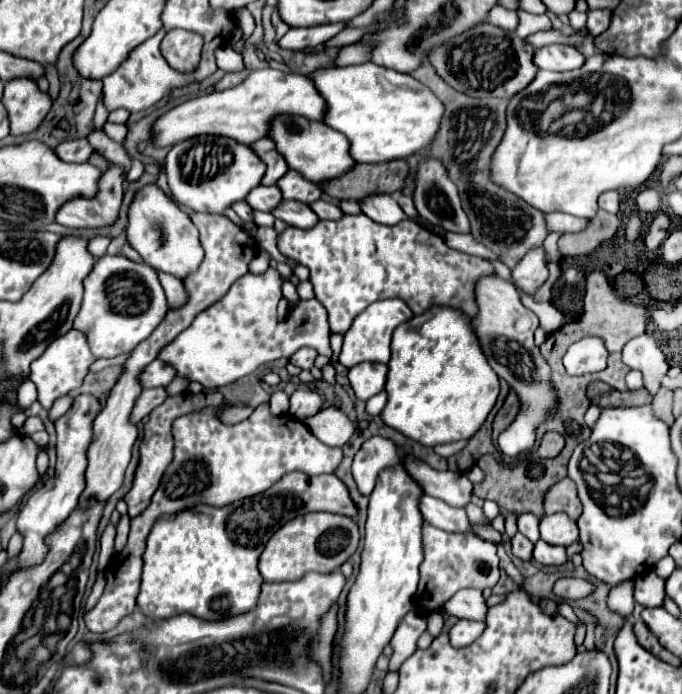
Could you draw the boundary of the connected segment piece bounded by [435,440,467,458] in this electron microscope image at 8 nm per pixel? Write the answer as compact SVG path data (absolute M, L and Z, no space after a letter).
M467 440L451 442L451 444L439 444L439 446L435 446L435 452L437 452L437 454L441 454L441 456L445 456L445 458L449 458L449 456L457 454L461 448L465 448L465 442L467 442Z

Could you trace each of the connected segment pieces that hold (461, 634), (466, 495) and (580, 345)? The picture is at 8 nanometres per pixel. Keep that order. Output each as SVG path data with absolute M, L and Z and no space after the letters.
M457 620L449 630L449 640L451 640L453 648L465 648L465 646L473 644L481 636L483 630L485 630L485 622Z
M407 456L405 458L405 466L409 470L409 474L425 488L425 492L429 496L441 498L451 506L457 508L465 508L467 504L471 504L471 496L473 496L473 484L467 480L465 474L461 472L439 472L433 470L429 464Z
M585 336L569 346L563 356L563 366L571 376L581 376L585 372L599 372L605 368L607 348L597 336Z

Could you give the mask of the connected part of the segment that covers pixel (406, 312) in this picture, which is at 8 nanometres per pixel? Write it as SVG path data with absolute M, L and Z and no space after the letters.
M387 298L387 300L377 300L373 302L369 308L365 308L351 324L349 332L345 332L345 340L343 340L343 348L339 354L339 362L345 368L351 368L359 362L389 362L389 342L391 342L391 334L393 330L407 322L409 318L413 318L413 312L407 308L407 304L399 298Z

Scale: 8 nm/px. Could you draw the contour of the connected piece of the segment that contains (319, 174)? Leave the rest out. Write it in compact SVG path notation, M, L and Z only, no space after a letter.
M301 116L275 118L271 124L269 138L275 140L277 150L285 156L287 164L315 184L323 184L325 180L337 180L337 176L343 176L345 172L349 172L349 168L353 168L353 164L357 164L349 156L349 140L345 134Z

